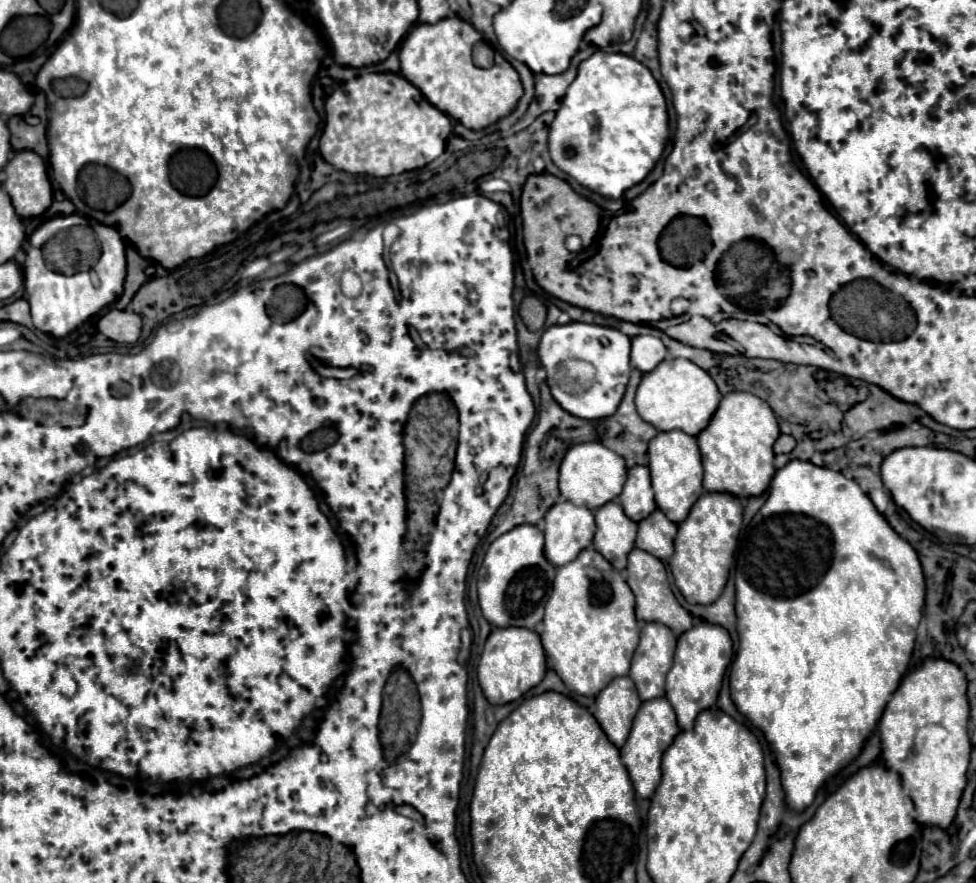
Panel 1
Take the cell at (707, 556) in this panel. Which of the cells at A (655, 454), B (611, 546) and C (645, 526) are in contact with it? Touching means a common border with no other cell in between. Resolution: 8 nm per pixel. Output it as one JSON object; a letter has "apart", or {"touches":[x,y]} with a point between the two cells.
{"A":{"touches":[690,508]},"B":"apart","C":{"touches":[673,543]}}

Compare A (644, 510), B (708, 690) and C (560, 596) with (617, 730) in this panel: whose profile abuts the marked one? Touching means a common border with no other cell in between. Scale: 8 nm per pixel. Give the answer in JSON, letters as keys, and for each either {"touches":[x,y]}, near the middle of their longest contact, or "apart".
{"A":"apart","B":"apart","C":{"touches":[609,683]}}

